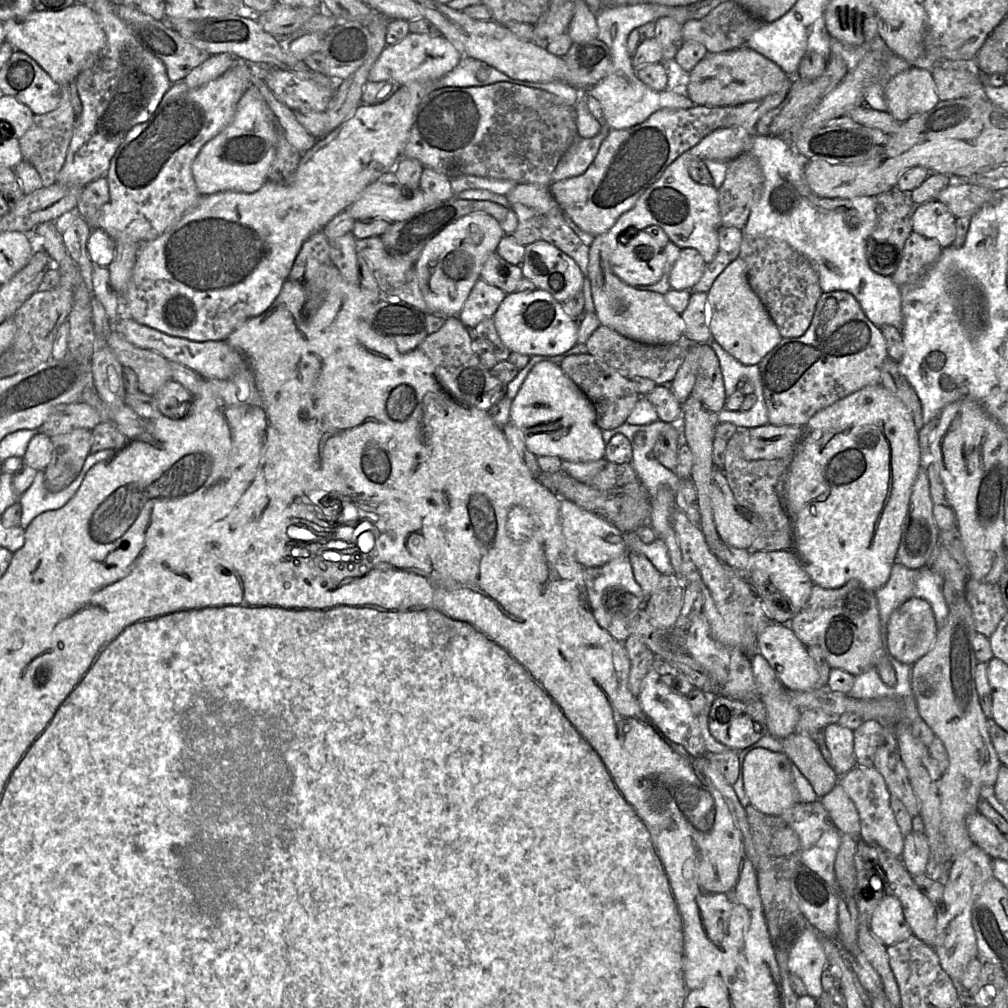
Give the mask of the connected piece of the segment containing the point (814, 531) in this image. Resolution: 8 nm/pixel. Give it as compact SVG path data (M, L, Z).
M881 384L866 386L838 400L818 411L802 427L801 436L784 463L784 470L777 485L777 493L790 524L790 551L815 585L824 589L837 589L850 580L857 580L870 591L876 592L889 580L892 566L896 562L913 486L918 473L924 469L918 432L919 429L915 425L913 416L904 403Z

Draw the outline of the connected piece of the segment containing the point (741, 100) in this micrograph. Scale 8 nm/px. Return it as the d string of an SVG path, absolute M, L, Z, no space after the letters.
M748 46L710 53L688 72L686 95L696 106L733 107L760 100L776 92L789 92L792 79L784 70Z

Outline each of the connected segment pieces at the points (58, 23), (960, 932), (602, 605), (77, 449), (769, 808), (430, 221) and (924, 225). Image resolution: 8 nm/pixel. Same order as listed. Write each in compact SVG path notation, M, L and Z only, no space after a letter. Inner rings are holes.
M83 4L60 11L34 10L23 19L4 22L3 26L6 42L34 59L61 86L69 85L85 67L91 66L106 46L106 35L93 9Z
M975 844L954 858L943 900L939 905L939 913L937 913L934 948L942 968L952 978L957 988L961 988L961 978L968 963L979 955L971 912L977 897L993 876L993 859Z
M628 553L594 568L585 568L584 580L588 600L598 625L623 643L630 636L630 622L640 608L645 608L646 594L636 582Z
M77 428L51 436L52 455L45 472L48 490L58 492L70 485L78 476L90 453L92 431Z
M764 748L750 750L742 765L743 786L748 804L764 815L780 817L800 802L791 774L791 765L791 761L783 752L772 752Z
M454 196L446 201L434 203L408 219L392 223L380 237L390 256L397 260L415 263L427 242L459 218L469 214L486 213L493 216L498 222L501 222L505 219L508 212L509 208L490 201L465 200Z
M937 200L916 205L912 217L912 231L926 238L935 239L942 248L952 245L956 217L948 207Z

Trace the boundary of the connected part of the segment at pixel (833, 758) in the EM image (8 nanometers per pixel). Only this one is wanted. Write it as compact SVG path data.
M831 723L822 730L821 734L830 755L829 764L837 775L842 776L856 766L852 730Z

